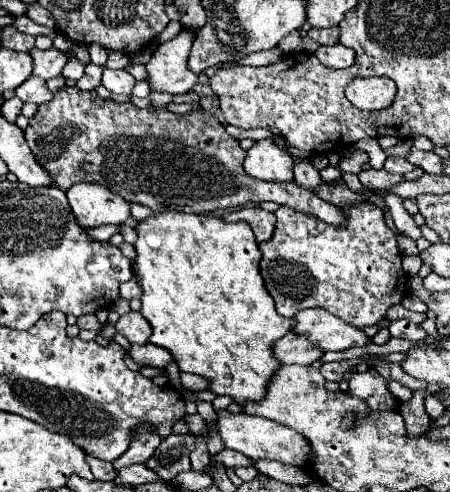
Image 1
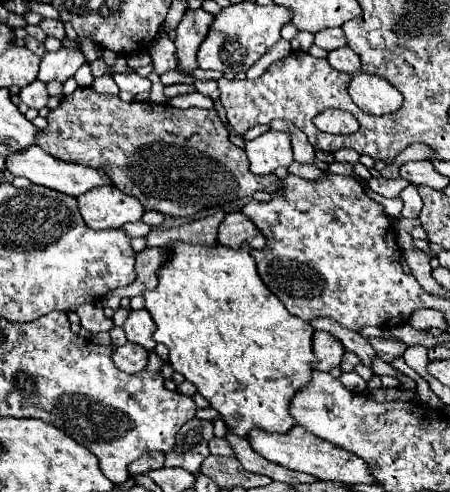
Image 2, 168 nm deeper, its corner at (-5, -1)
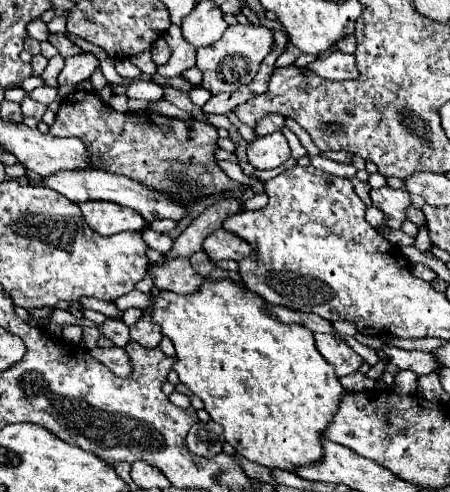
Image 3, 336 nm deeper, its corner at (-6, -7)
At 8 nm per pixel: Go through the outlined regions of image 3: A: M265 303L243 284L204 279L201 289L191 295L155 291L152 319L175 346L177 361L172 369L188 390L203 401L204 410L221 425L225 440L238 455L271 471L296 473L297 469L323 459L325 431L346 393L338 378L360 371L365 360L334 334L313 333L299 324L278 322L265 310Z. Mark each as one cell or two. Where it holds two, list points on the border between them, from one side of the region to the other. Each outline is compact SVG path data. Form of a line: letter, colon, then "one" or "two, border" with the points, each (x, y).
A: two, border (314, 333), (314, 347), (331, 365), (338, 377)

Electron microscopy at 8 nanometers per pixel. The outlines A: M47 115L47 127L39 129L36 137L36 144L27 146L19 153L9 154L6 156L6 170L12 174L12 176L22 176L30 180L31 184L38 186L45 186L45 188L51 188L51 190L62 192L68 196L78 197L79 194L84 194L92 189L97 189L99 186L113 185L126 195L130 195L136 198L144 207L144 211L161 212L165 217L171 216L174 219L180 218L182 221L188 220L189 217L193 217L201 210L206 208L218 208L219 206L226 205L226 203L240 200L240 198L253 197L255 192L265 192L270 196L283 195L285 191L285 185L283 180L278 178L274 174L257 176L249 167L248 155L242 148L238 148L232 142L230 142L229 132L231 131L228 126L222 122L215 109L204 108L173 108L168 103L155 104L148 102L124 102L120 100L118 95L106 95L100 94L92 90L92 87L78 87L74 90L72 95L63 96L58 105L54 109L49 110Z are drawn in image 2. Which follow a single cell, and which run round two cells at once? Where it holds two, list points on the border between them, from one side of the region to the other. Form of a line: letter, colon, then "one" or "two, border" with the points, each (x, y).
A: two, border (35, 144), (59, 159), (102, 170), (108, 176), (111, 183)

